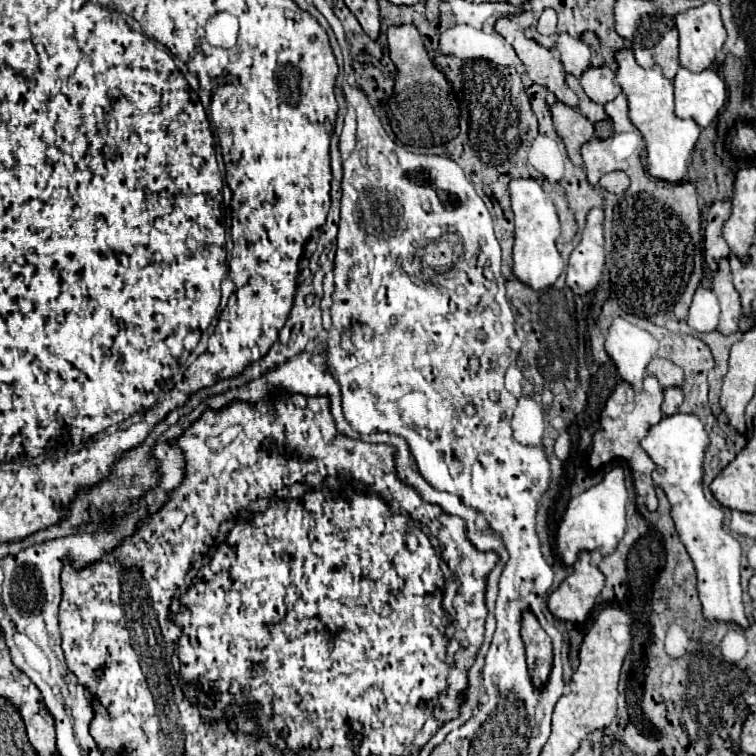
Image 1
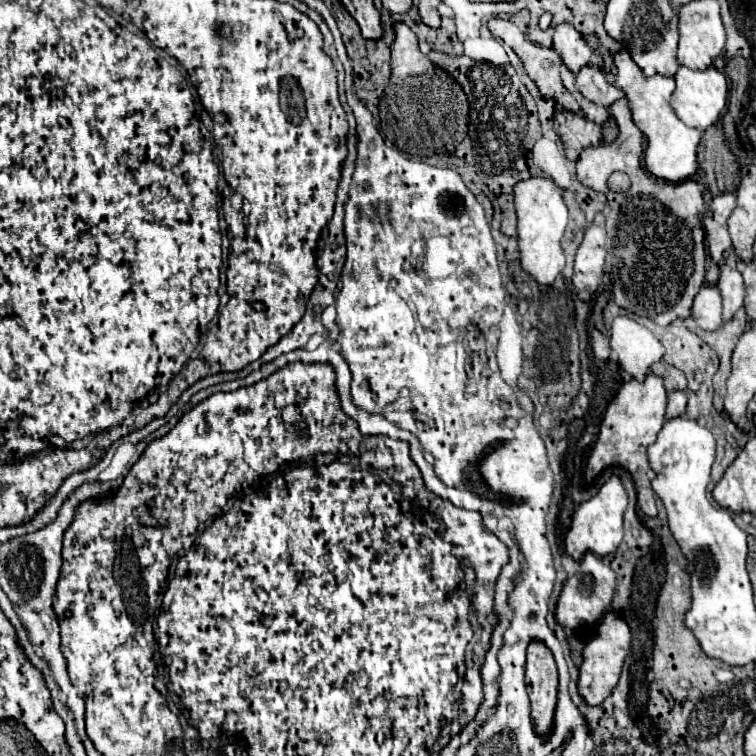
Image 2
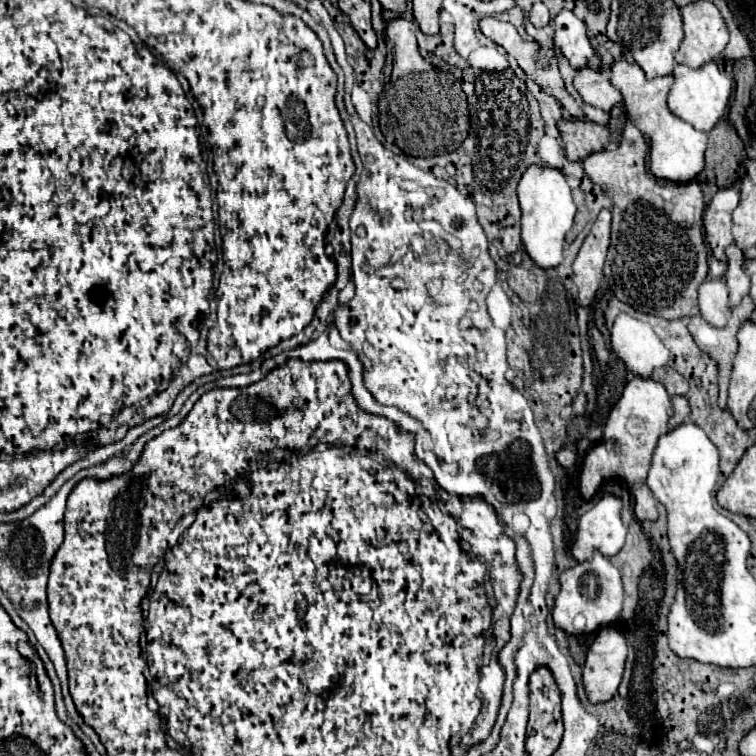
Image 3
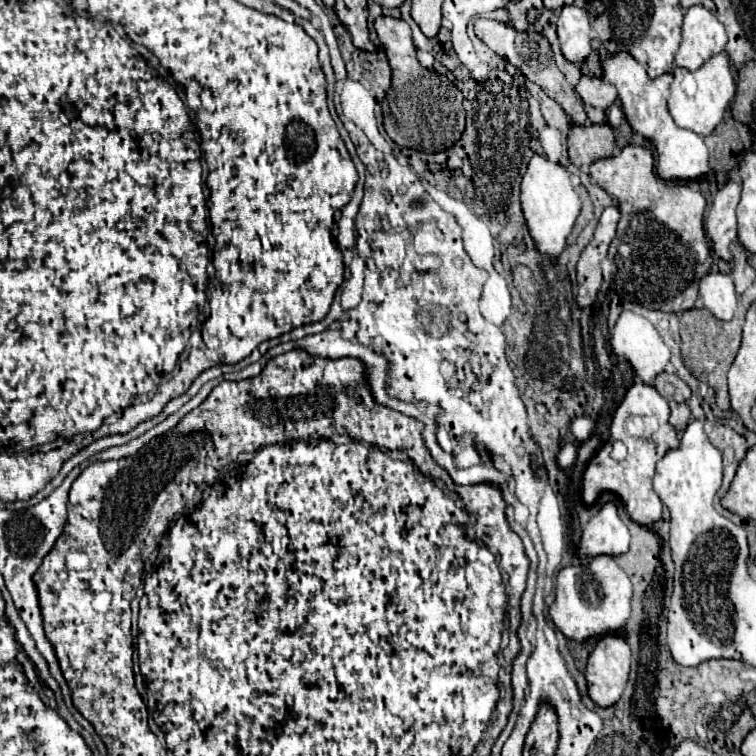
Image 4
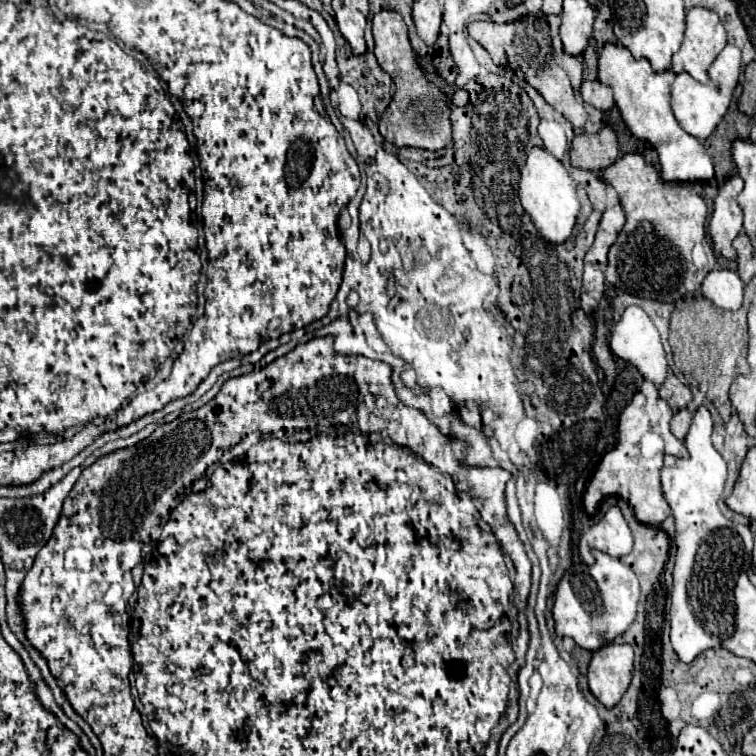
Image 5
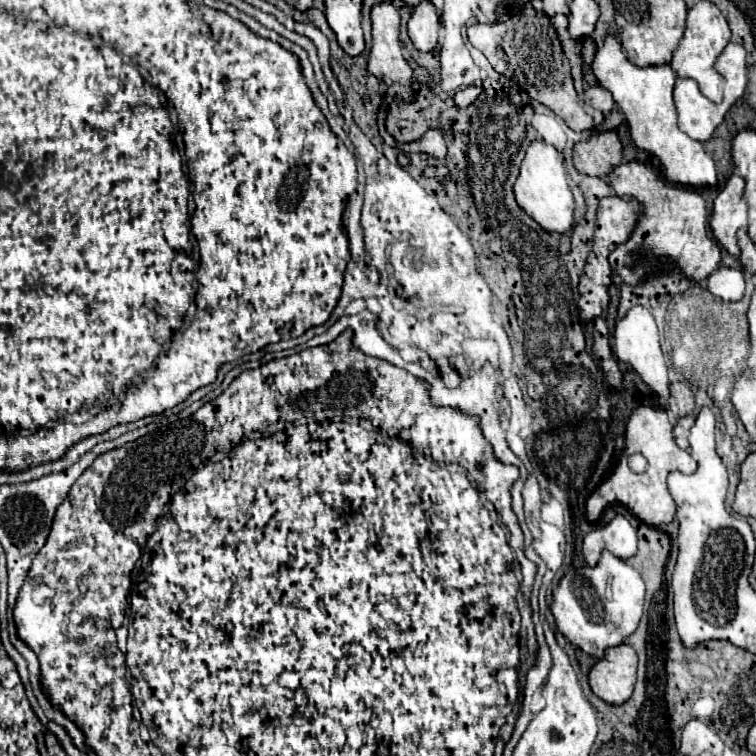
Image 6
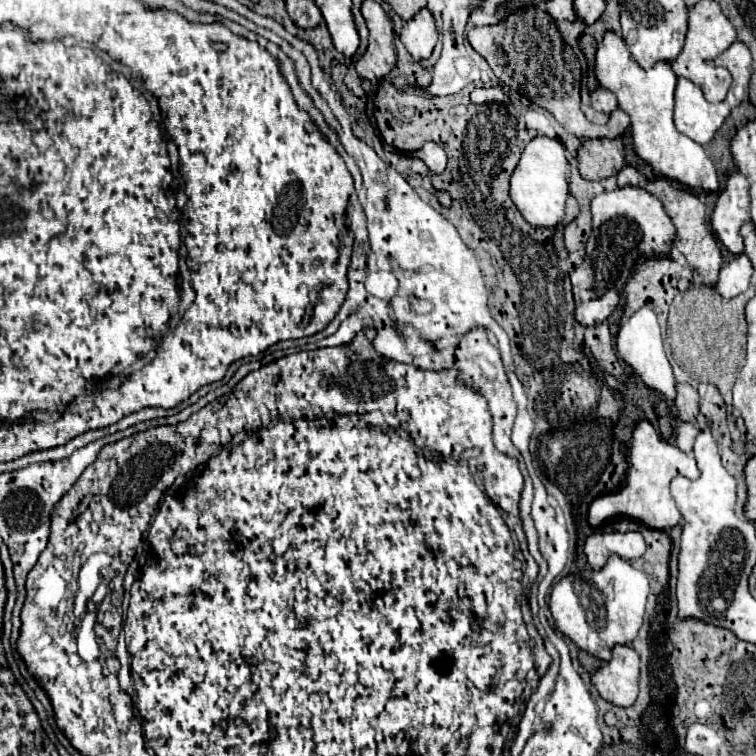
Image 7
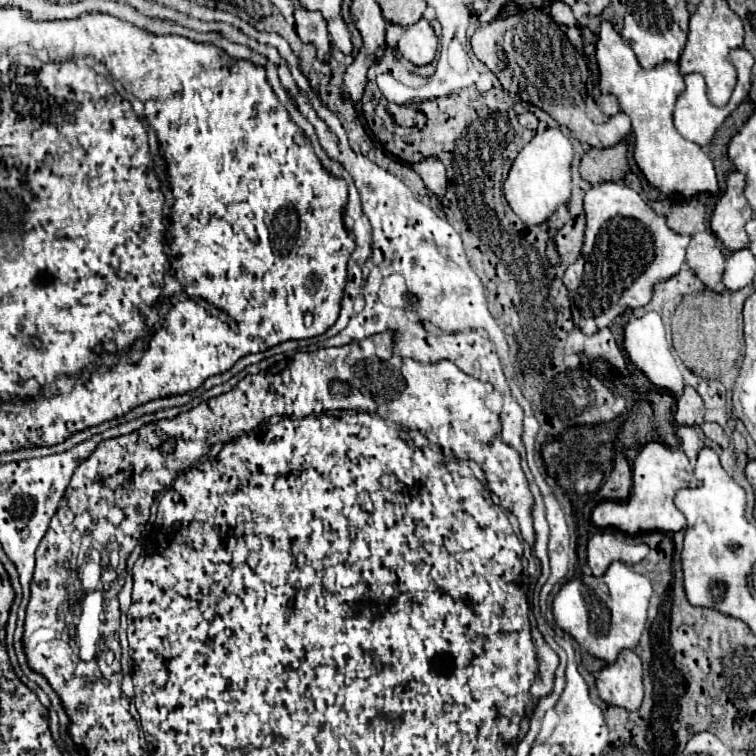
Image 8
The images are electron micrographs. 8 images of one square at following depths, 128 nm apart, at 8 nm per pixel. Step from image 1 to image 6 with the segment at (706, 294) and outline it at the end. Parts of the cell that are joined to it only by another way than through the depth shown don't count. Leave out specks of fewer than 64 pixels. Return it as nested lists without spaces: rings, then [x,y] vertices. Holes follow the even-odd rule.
[[[720,266],[708,276],[708,290],[722,300],[740,300],[744,296],[744,272],[740,268]]]

